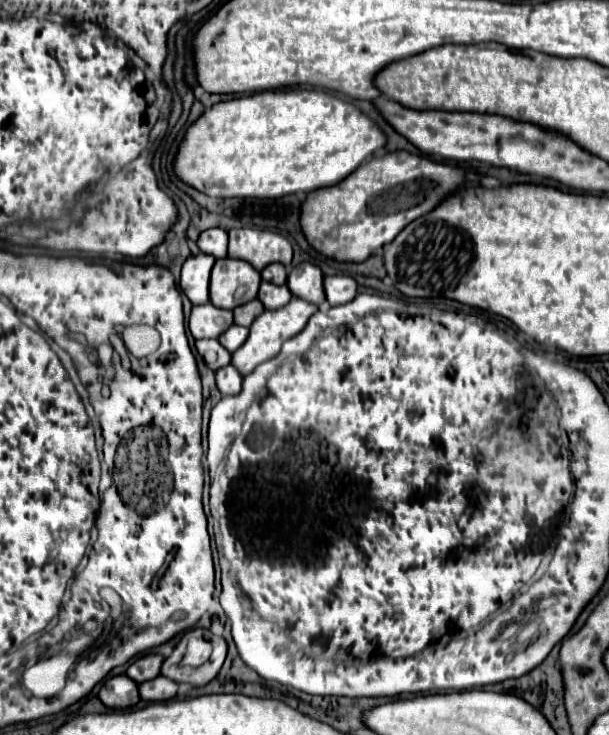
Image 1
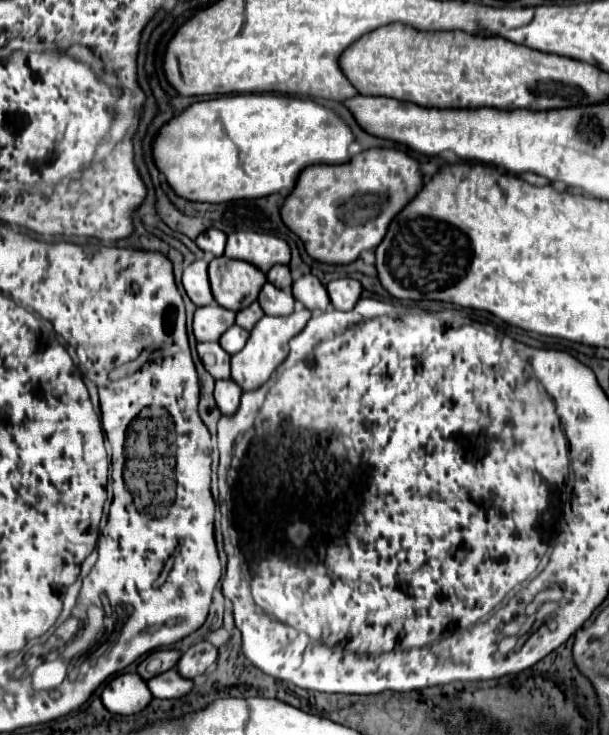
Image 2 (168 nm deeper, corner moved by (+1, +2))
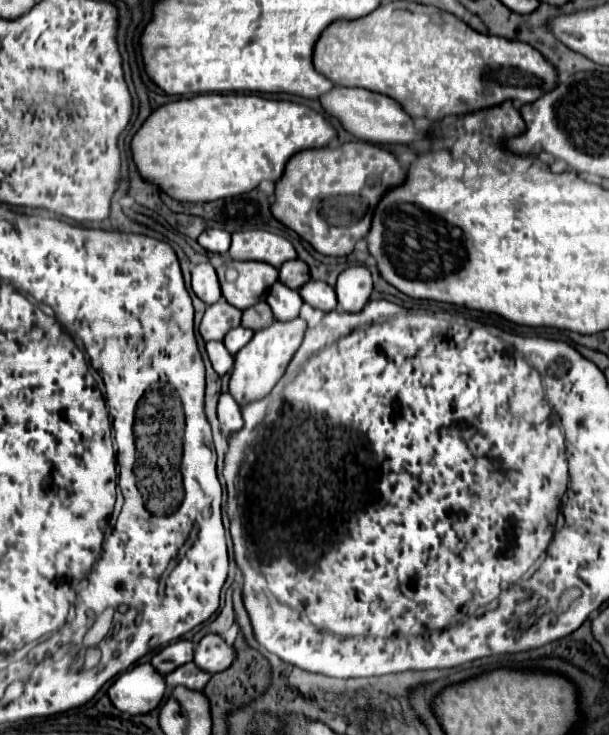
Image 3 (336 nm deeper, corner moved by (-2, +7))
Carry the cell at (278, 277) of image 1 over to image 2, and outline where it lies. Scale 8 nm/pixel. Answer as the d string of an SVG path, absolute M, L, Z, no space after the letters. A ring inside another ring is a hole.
M275 265L275 267L271 267L271 271L267 273L267 281L273 283L277 289L283 289L283 291L287 291L293 285L291 271L289 271L287 265Z

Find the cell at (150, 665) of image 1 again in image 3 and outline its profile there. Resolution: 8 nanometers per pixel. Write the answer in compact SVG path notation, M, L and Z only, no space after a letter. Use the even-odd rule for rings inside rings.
M178 640L178 642L172 642L166 648L162 648L158 654L154 654L150 664L156 668L156 672L166 676L166 672L172 672L174 668L190 662L192 658L194 658L192 642L190 640Z

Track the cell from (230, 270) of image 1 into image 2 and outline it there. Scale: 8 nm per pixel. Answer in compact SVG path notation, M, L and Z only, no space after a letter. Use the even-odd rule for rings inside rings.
M229 257L211 259L209 279L215 301L231 311L241 311L257 301L259 289L267 283L261 269L247 261L235 261Z

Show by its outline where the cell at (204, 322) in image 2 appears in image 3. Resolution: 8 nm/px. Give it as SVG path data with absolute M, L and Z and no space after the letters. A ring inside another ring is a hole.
M220 298L216 304L208 306L204 312L204 318L200 322L200 334L208 340L222 340L230 328L240 326L242 312L234 306L230 306L224 298Z

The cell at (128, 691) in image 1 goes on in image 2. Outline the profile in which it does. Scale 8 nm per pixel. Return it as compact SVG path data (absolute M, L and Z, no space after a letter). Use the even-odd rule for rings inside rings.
M137 673L117 675L101 693L103 705L115 715L135 715L151 703L151 691Z

